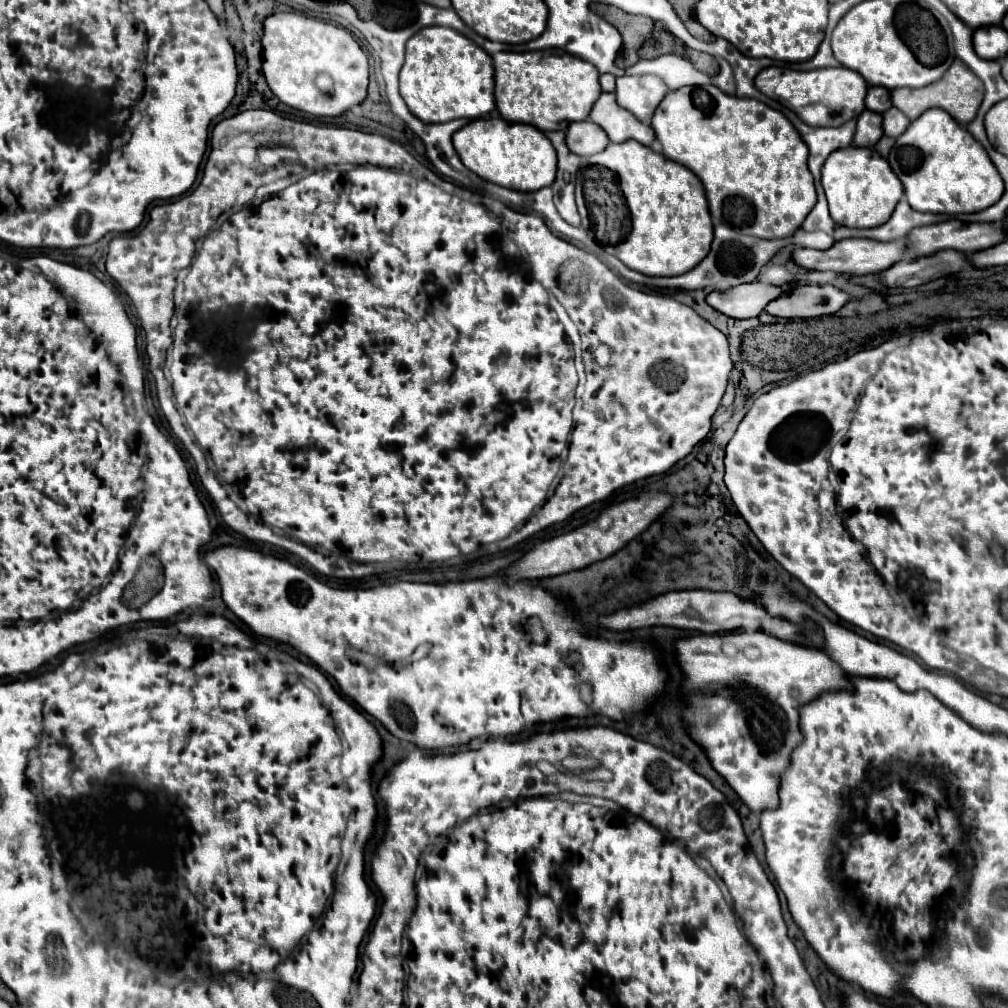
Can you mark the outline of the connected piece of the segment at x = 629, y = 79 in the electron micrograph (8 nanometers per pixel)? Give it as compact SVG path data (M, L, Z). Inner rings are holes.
M645 74L645 76L621 76L617 78L617 104L629 110L637 120L649 124L653 110L661 104L661 98L669 88L661 78Z

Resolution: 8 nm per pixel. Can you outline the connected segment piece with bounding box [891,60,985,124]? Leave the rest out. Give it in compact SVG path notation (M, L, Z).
M955 60L953 66L949 66L949 70L945 72L945 76L941 80L937 80L925 88L897 88L891 92L891 100L893 100L893 106L899 108L909 120L915 120L919 114L923 114L929 108L943 108L957 122L969 124L975 118L975 114L983 102L983 94L985 94L983 82L961 60Z

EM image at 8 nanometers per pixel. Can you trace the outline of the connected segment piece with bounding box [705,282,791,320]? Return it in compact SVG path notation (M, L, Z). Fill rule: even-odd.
M751 282L751 284L741 284L737 288L729 288L723 292L711 292L707 294L705 302L729 316L729 318L755 318L761 314L763 306L775 300L779 294L789 290L791 286L771 286L763 282Z

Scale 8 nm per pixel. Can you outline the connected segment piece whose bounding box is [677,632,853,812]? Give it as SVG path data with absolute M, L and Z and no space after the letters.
M741 632L727 636L699 634L679 640L677 658L685 674L681 690L683 696L687 696L687 722L691 736L705 748L713 768L729 782L749 810L775 810L779 806L777 792L781 786L781 774L789 768L793 750L803 742L799 708L825 692L853 690L849 676L825 652L789 644L763 632Z

